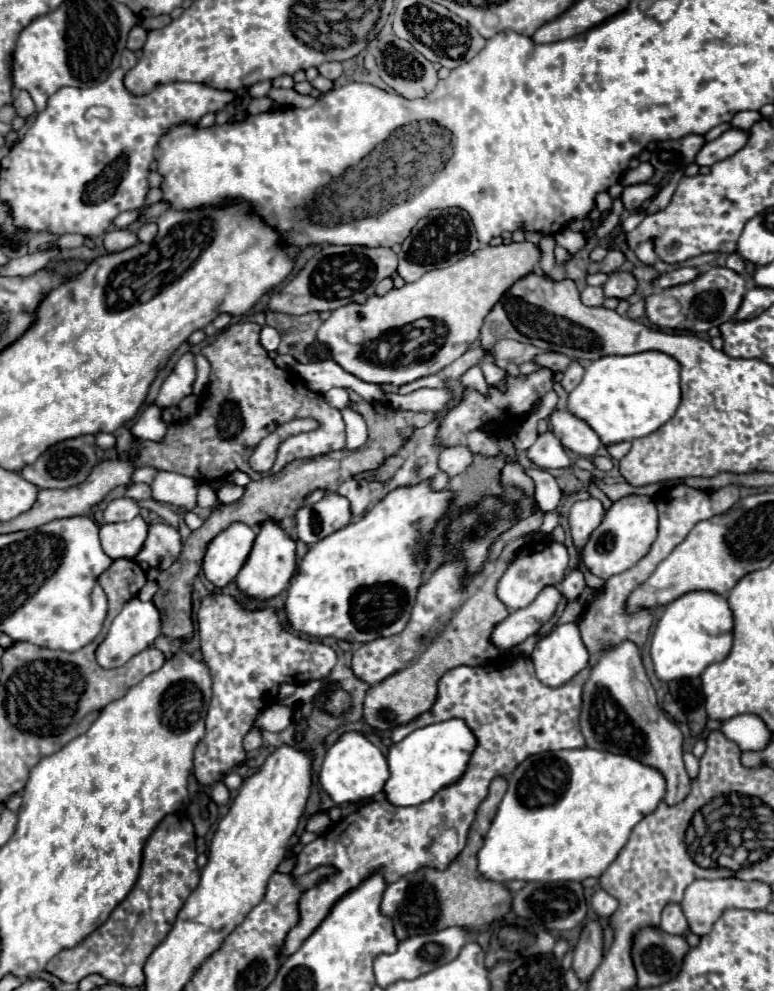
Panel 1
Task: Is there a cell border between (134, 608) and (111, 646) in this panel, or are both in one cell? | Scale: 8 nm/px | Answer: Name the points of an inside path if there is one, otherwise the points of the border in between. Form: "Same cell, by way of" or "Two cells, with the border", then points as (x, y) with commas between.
Same cell, by way of (125, 612)

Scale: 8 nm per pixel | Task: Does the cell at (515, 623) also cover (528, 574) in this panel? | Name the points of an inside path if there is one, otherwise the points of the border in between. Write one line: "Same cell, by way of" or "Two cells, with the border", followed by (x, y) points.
Two cells, with the border (510, 612), (529, 606), (538, 597), (538, 594), (540, 594), (540, 592), (542, 592), (542, 590), (546, 588), (546, 586), (557, 587)

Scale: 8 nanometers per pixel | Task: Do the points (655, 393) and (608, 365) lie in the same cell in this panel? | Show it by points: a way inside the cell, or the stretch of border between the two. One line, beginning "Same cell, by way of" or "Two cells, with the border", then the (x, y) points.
Same cell, by way of (629, 383)

